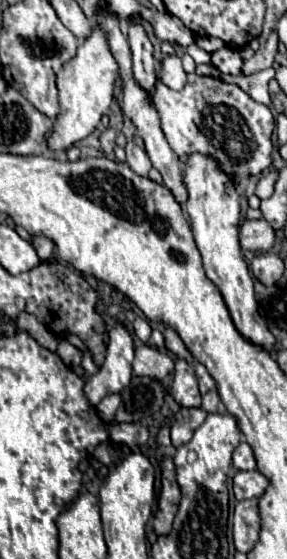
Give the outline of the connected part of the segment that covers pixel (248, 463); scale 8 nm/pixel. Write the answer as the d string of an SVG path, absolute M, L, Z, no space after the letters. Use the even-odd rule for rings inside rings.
M246 440L240 442L240 446L234 450L234 458L232 458L234 466L238 470L254 470L256 468L256 460L254 460L254 454L252 454L252 448Z

